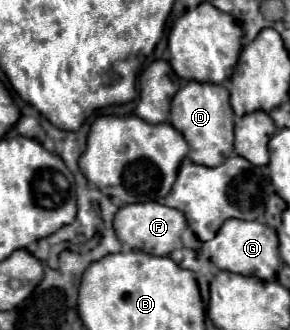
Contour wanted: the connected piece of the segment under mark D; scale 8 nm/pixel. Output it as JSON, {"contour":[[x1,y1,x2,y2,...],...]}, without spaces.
{"contour":[[189,82,171,102,171,124,185,136,189,144,189,158,195,164,219,166,233,154,233,110,229,106,229,92,219,84]]}

